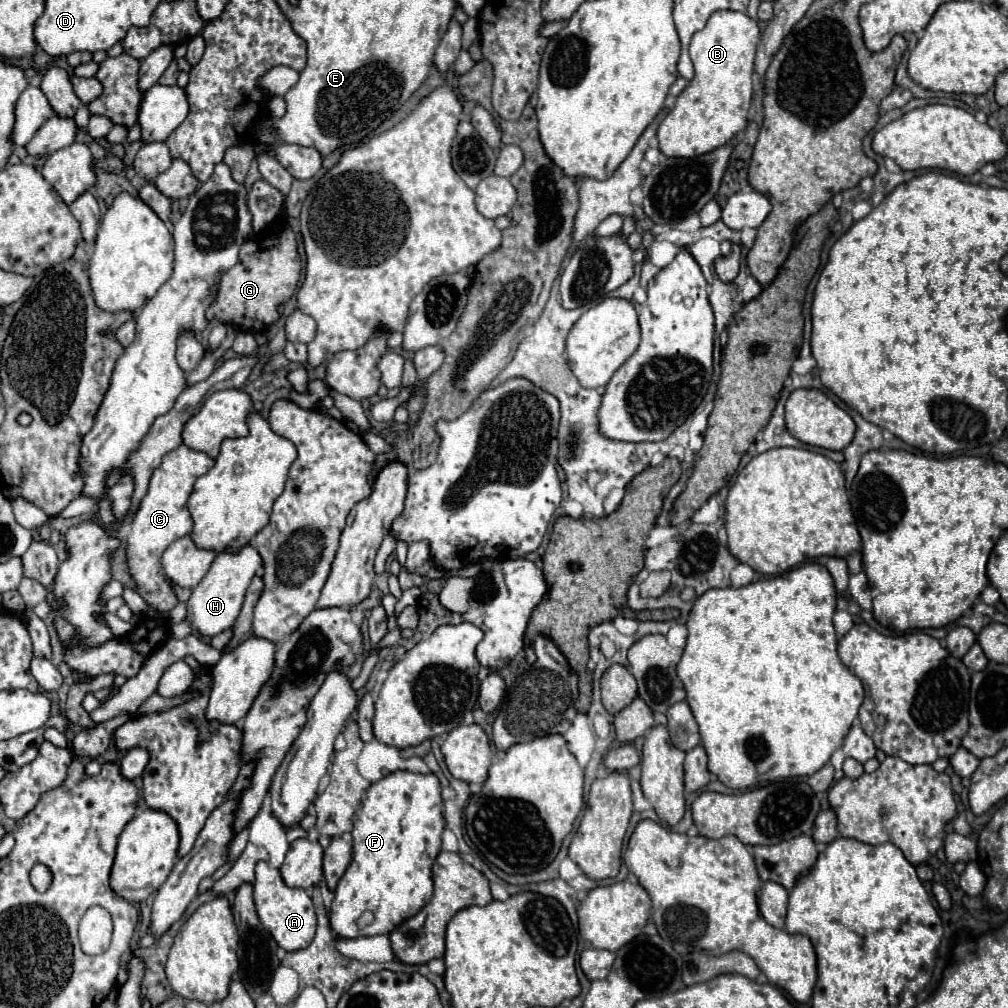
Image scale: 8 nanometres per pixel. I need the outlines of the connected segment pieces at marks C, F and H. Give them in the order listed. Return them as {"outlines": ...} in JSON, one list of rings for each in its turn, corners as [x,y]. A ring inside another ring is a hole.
{"outlines":[[[[179,445],[177,449],[169,451],[161,465],[153,471],[149,491],[143,497],[139,511],[135,513],[131,521],[131,533],[127,537],[127,565],[129,573],[135,581],[137,593],[149,603],[157,613],[169,613],[173,607],[177,607],[179,599],[175,595],[175,589],[171,581],[163,575],[161,567],[161,553],[179,537],[187,535],[193,529],[193,519],[187,509],[189,495],[193,491],[193,483],[197,477],[205,475],[213,467],[213,459],[201,451],[193,451],[185,445]]],[[[395,771],[367,789],[363,809],[353,823],[353,861],[337,883],[329,915],[331,929],[333,933],[337,933],[339,939],[357,939],[377,933],[391,933],[397,925],[419,913],[423,905],[429,903],[433,895],[431,867],[435,863],[437,853],[441,851],[441,833],[445,829],[441,805],[441,785],[433,773],[417,775],[409,771]],[[363,911],[371,911],[375,919],[361,917]]],[[[247,545],[239,551],[217,553],[211,569],[201,579],[201,583],[193,589],[191,599],[187,601],[187,611],[193,617],[193,619],[187,619],[191,623],[191,627],[195,627],[201,635],[207,635],[207,637],[213,637],[213,635],[233,627],[233,623],[241,611],[245,591],[251,585],[251,579],[255,577],[257,569],[261,569],[261,567],[263,567],[263,559],[251,545]]]]}

